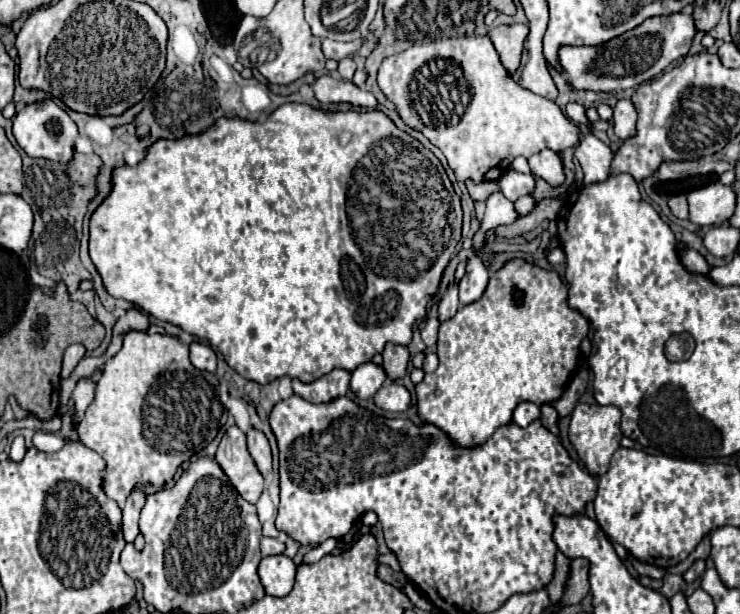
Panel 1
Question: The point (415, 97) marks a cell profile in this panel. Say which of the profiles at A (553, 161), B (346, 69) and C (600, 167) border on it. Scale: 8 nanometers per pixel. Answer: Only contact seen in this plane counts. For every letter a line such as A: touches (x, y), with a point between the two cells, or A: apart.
A: touches (544, 149)
B: apart
C: touches (576, 143)

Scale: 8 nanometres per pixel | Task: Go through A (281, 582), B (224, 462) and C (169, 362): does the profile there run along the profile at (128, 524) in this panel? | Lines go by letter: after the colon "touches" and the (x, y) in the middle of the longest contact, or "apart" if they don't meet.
A: apart
B: apart
C: touches (131, 494)

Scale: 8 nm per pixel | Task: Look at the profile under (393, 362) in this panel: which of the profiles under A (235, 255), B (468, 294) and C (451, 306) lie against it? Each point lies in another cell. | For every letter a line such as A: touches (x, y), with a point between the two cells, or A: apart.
A: touches (393, 343)
B: apart
C: apart

